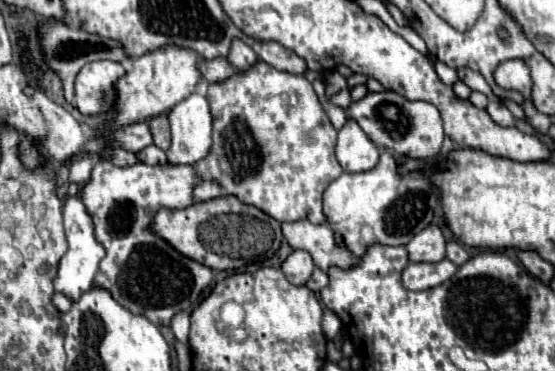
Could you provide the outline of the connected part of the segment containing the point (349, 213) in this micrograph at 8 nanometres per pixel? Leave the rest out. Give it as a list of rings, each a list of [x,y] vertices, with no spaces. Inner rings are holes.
[[[388,150],[380,154],[376,168],[358,174],[344,172],[324,192],[326,222],[332,232],[336,232],[344,240],[344,246],[356,256],[362,256],[366,252],[366,246],[362,246],[360,242],[360,230],[364,224],[374,224],[378,244],[406,246],[414,234],[418,234],[432,222],[436,210],[440,210],[438,190],[434,190],[430,180],[418,172],[400,176],[396,170],[394,154]]]

